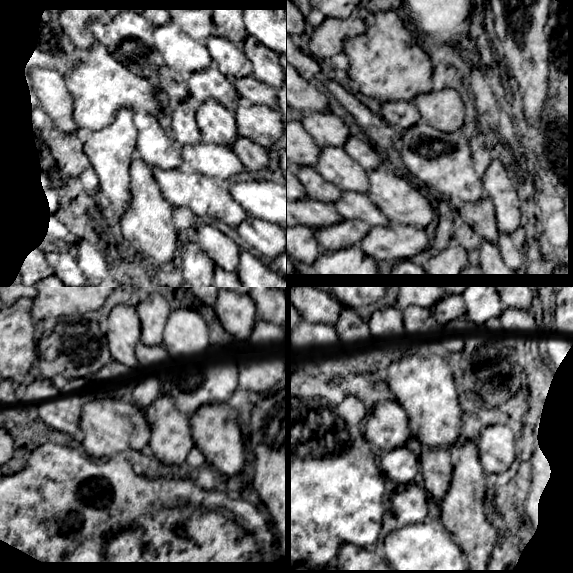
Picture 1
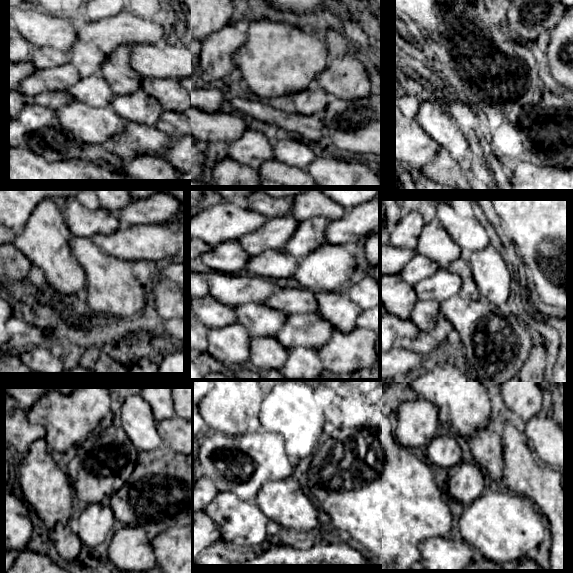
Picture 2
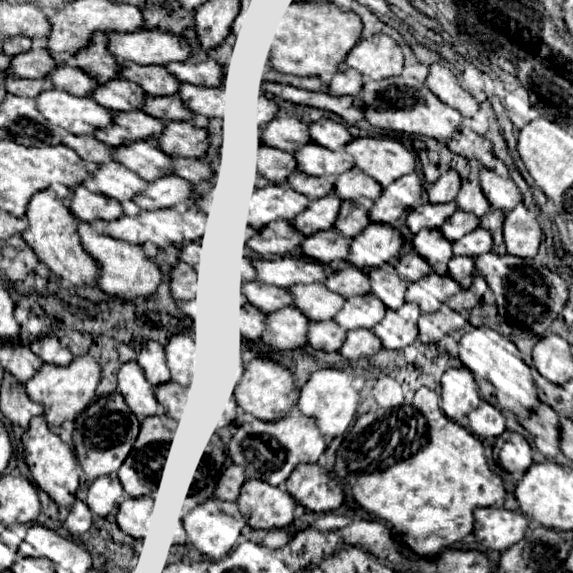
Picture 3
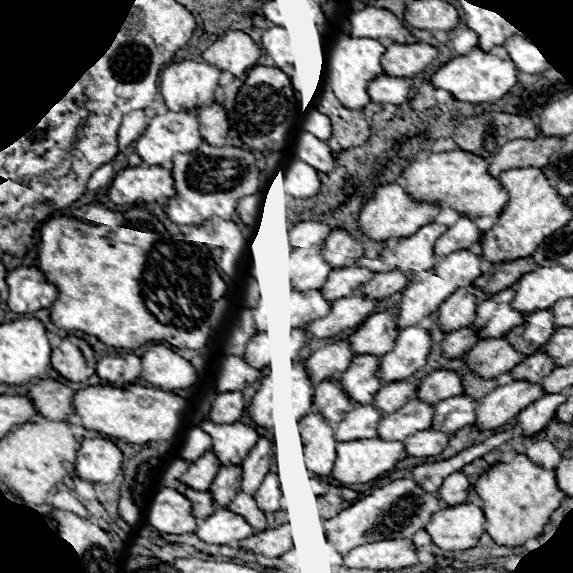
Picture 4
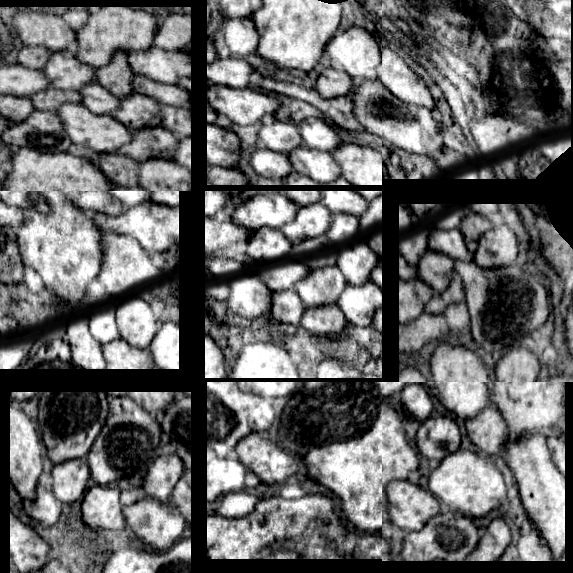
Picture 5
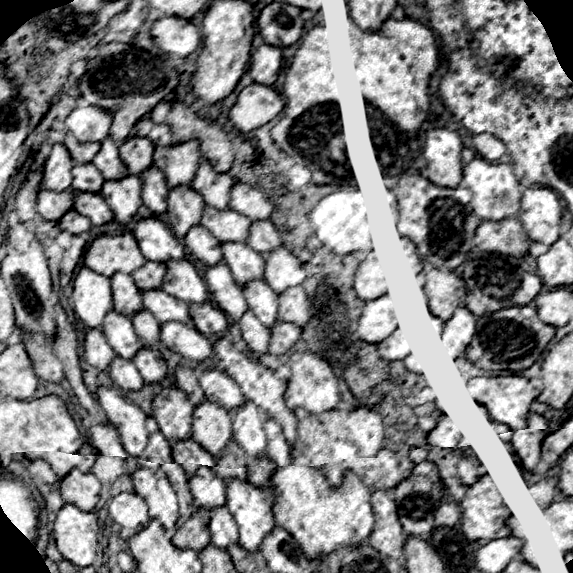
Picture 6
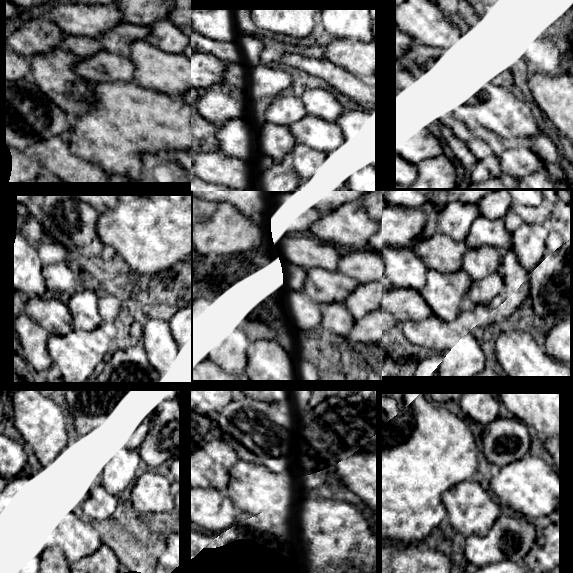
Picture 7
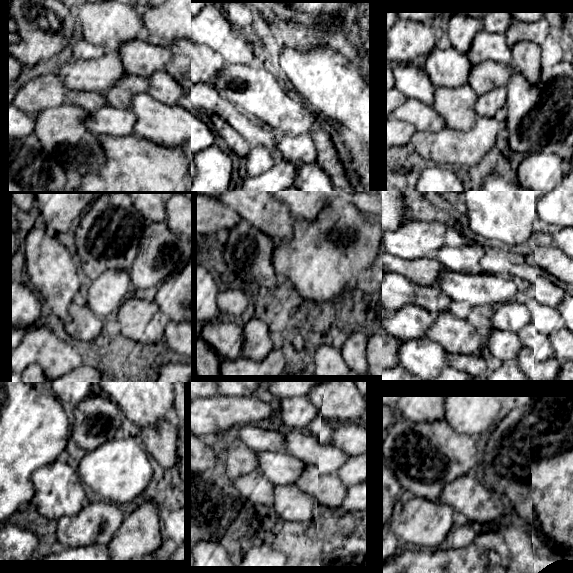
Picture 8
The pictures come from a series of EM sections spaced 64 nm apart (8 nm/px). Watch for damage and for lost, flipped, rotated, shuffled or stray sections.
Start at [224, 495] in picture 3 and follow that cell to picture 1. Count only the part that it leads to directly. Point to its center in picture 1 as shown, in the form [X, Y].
[147, 391]

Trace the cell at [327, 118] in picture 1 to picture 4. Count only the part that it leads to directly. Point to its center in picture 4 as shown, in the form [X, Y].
[453, 413]

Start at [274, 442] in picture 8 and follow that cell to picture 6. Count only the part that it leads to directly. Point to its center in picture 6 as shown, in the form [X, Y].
[256, 335]

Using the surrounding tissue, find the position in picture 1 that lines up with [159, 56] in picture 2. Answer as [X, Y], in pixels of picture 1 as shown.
[277, 28]

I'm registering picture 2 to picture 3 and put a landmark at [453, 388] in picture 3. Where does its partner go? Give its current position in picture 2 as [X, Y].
[408, 418]

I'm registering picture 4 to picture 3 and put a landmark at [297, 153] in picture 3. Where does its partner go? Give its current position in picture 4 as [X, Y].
[440, 402]

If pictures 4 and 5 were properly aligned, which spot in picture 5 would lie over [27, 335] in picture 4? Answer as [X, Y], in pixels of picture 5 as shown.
[451, 481]

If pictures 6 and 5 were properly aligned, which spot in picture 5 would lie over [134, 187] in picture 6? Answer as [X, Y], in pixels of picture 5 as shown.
[417, 250]

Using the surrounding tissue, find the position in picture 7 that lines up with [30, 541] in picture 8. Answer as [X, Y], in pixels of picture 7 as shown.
[436, 565]

